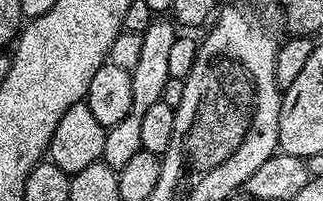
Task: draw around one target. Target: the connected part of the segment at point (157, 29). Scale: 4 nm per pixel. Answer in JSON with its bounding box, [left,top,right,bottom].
[103,20,177,172]

